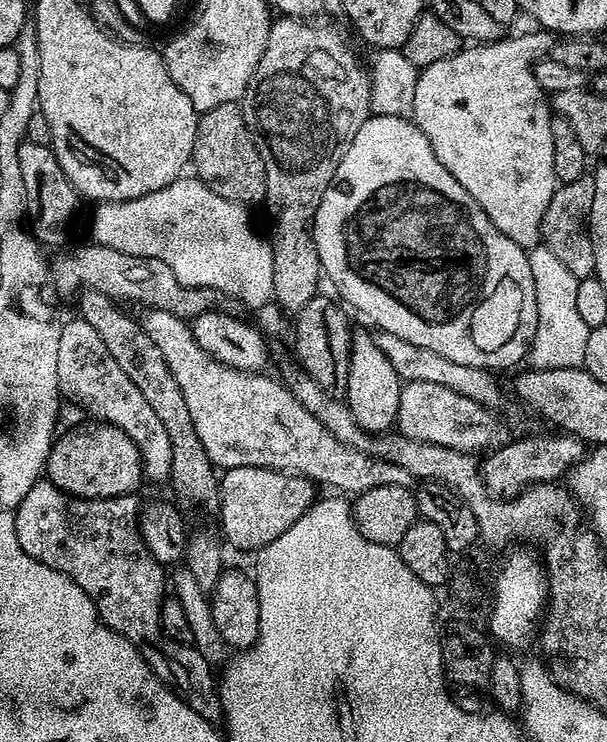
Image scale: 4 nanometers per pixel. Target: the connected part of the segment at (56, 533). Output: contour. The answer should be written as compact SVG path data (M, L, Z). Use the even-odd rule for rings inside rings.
M41 478L30 487L14 509L18 546L22 546L22 550L26 550L30 558L66 574L78 586L82 586L82 590L86 590L86 594L94 602L103 624L122 634L126 642L134 645L154 676L165 686L175 690L178 698L182 698L182 702L186 702L186 706L190 706L194 714L202 714L202 718L213 722L219 721L224 711L220 705L217 677L212 677L213 665L208 664L192 644L174 642L174 638L167 636L160 625L160 607L166 598L166 572L154 558L154 554L150 554L142 538L139 521L142 504L136 498L129 494L111 496L105 500L84 500L80 496L64 492L47 478Z

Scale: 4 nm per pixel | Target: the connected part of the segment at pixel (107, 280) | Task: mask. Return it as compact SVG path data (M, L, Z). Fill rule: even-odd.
M89 243L89 248L80 248L77 252L68 252L65 256L60 256L50 264L50 284L57 293L68 296L79 293L86 288L93 288L102 294L112 297L113 294L130 294L132 284L130 284L130 268L134 266L144 266L142 262L150 262L150 274L148 272L140 272L142 274L142 282L146 280L146 276L150 276L150 296L146 294L146 300L156 302L156 307L164 302L167 312L173 312L176 316L185 318L195 318L206 314L207 312L224 312L228 316L243 317L246 312L246 306L240 300L235 300L230 294L226 294L222 290L214 290L213 288L187 288L182 286L176 278L174 272L170 270L170 266L166 266L164 260L158 258L142 258L141 256L131 256L130 254L122 254L118 250L110 250L110 246L102 246L101 244ZM98 264L114 264L116 268L112 270L104 270L100 274Z

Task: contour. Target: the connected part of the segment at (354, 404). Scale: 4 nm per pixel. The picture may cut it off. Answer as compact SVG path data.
M370 331L356 332L352 336L352 353L346 356L348 370L348 395L346 403L354 414L354 422L362 426L364 432L383 434L395 425L402 381L394 374L386 354L378 350L376 337Z

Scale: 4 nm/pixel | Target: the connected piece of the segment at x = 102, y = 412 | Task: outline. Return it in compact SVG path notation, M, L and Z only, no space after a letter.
M73 318L73 320L65 319L62 323L62 335L60 340L58 341L58 378L60 379L60 391L63 393L65 397L73 396L74 399L77 400L80 404L85 404L86 407L89 408L90 411L93 412L93 417L99 418L101 421L107 422L109 424L115 424L116 427L120 428L126 434L130 434L130 438L133 442L138 446L138 450L140 451L140 457L142 458L142 462L144 463L144 474L145 477L149 481L151 480L162 480L162 482L167 481L171 474L171 442L170 437L166 434L166 429L162 426L161 419L154 414L153 407L146 402L145 395L138 390L138 387L134 386L133 382L130 381L129 375L125 373L118 366L118 363L115 362L113 355L110 354L104 342L102 342L102 338L99 337L97 330L94 330L90 324L82 319Z

